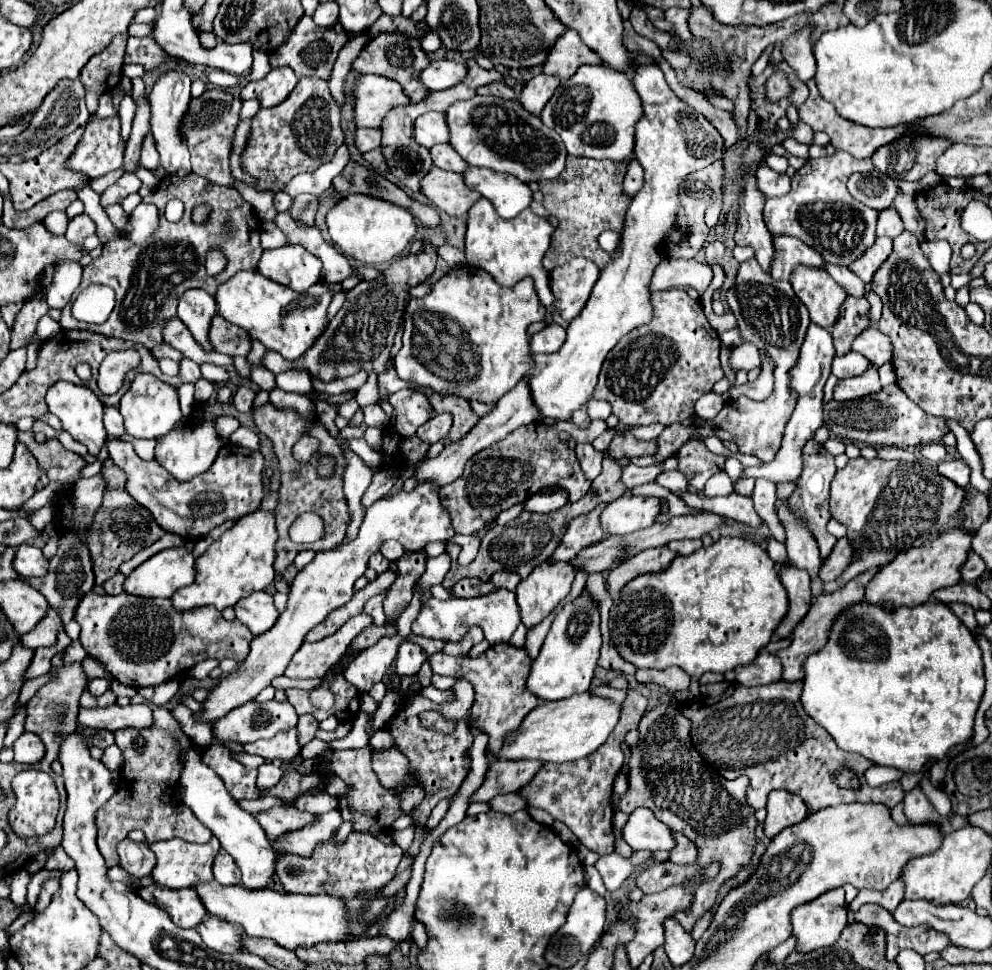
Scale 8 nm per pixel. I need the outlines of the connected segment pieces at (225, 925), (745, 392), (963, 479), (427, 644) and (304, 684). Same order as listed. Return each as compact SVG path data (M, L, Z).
M207 916L203 924L197 926L197 932L201 934L207 948L221 952L221 954L235 954L243 950L243 936L245 930L241 926L235 926L227 920Z
M761 354L761 376L751 384L745 384L745 386L737 386L737 388L731 388L723 394L725 400L735 400L737 396L747 396L751 400L765 400L773 392L774 377L773 377L773 366L771 362L767 362Z
M949 460L949 462L941 462L939 468L937 468L939 474L947 476L949 480L953 480L957 486L961 488L967 488L969 486L969 474L971 474L971 468L963 462L963 460Z
M423 638L420 640L419 645L427 654L435 654L435 652L441 652L443 650L443 646L447 644L447 642L443 642L443 640L431 640L431 638Z
M285 675L279 676L272 681L272 686L277 689L287 689L287 688L305 688L305 690L311 690L315 686L319 686L321 680L319 678L311 679L290 679Z

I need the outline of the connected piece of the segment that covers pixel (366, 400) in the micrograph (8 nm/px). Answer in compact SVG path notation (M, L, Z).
M369 374L369 380L357 390L357 396L355 400L361 404L361 406L367 406L367 404L375 404L379 400L379 392L377 392L377 374Z

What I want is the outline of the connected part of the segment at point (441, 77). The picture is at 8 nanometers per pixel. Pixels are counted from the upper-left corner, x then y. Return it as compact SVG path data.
M435 60L427 70L423 70L421 82L429 90L447 90L467 76L467 66L455 60Z

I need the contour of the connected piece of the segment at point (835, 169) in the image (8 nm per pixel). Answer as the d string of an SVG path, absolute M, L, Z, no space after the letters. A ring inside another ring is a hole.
M835 152L827 158L807 160L807 164L795 172L791 192L783 198L771 198L765 202L763 220L771 236L795 236L803 244L811 246L823 256L825 262L849 266L875 244L875 226L879 212L855 202L847 190L847 180L853 173L871 172L869 158L855 158L849 152Z

